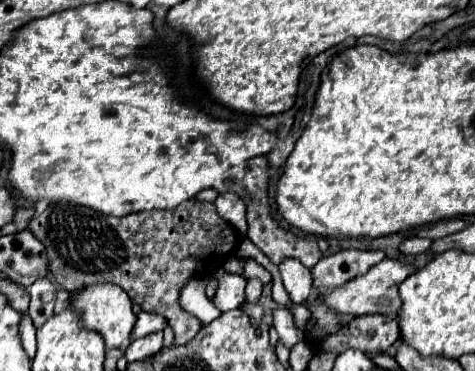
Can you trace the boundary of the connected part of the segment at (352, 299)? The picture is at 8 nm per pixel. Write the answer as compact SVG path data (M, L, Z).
M383 259L381 263L373 265L365 275L351 279L347 285L341 285L333 289L331 293L323 295L325 305L333 307L337 313L343 315L367 315L367 313L381 313L381 315L397 315L401 309L401 297L399 297L399 285L415 271L413 265L395 261L395 259Z

